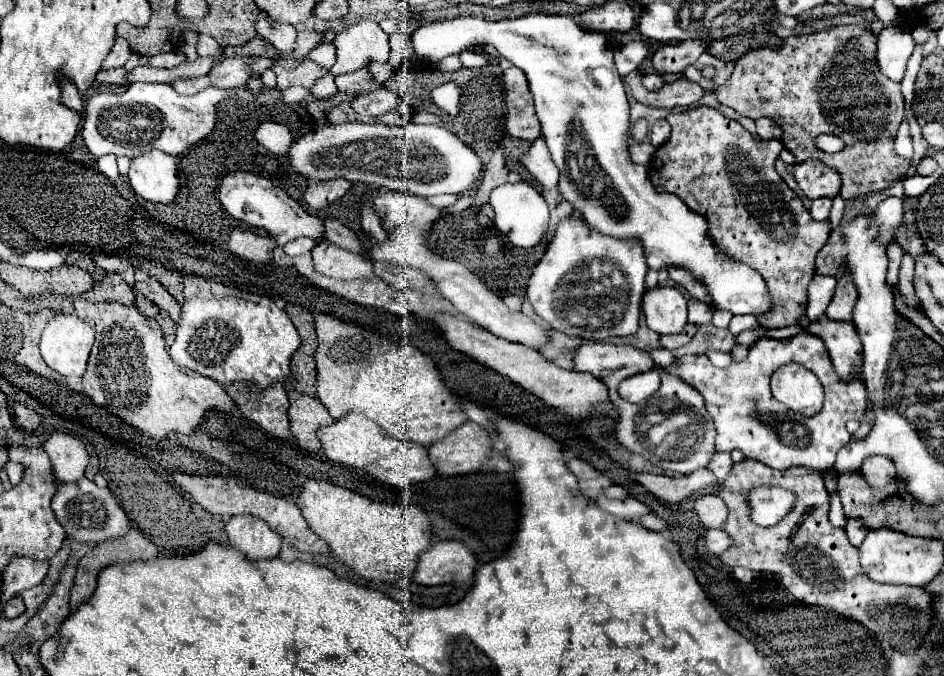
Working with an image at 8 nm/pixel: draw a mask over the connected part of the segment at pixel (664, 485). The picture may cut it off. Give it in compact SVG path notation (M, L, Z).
M701 468L685 478L665 474L637 474L637 480L647 492L655 494L659 500L667 504L681 504L691 494L715 484L715 474L707 468Z

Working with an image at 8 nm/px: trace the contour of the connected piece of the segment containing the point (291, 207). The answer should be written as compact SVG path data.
M231 172L223 178L217 195L225 210L233 218L243 220L257 228L265 228L277 246L285 246L287 242L291 242L299 236L309 236L309 238L321 240L325 234L323 222L319 218L307 214L301 204L297 204L279 186L275 186L271 180L267 180L263 176L257 176L251 172Z

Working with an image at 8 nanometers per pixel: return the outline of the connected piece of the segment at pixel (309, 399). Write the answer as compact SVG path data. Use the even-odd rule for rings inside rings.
M289 390L289 426L291 426L291 434L299 440L299 446L309 450L309 452L319 452L319 440L315 436L317 428L323 424L331 424L333 418L329 416L327 408L315 398L315 396L307 396L301 394L297 390Z

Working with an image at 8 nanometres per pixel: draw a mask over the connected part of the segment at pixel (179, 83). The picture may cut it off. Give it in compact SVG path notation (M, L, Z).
M205 76L205 78L183 78L183 80L175 80L171 86L173 86L179 94L191 96L191 94L197 94L197 92L209 88L211 82L209 82L207 76Z

